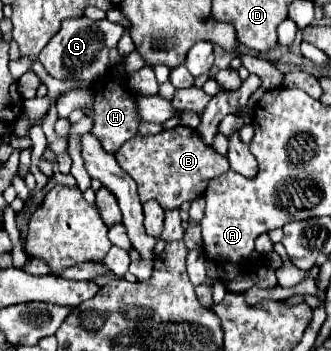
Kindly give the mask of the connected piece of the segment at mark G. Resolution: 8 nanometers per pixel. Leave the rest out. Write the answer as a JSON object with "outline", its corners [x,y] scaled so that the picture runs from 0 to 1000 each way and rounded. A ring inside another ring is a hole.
{"outline":[[[260,48],[205,54],[205,66],[193,66],[193,77],[175,88],[175,100],[163,100],[151,123],[133,134],[133,145],[115,157],[115,174],[163,225],[254,225],[278,236],[302,214],[326,208],[332,197],[326,145],[356,128],[369,100],[375,77],[332,66],[326,54],[314,60],[278,60]]]}

